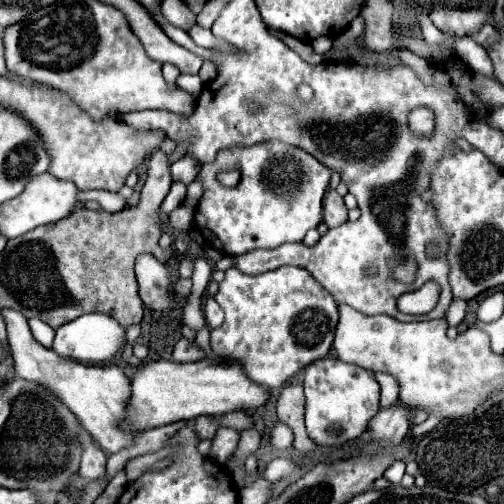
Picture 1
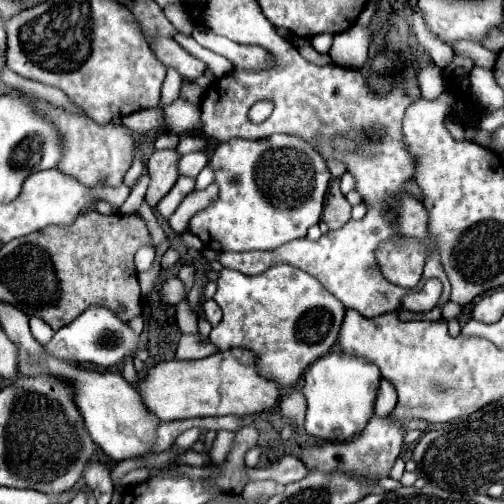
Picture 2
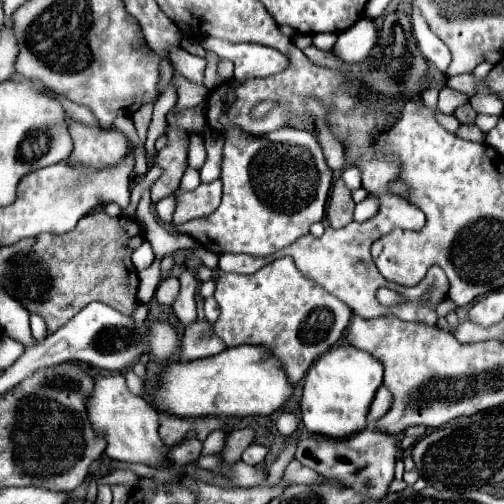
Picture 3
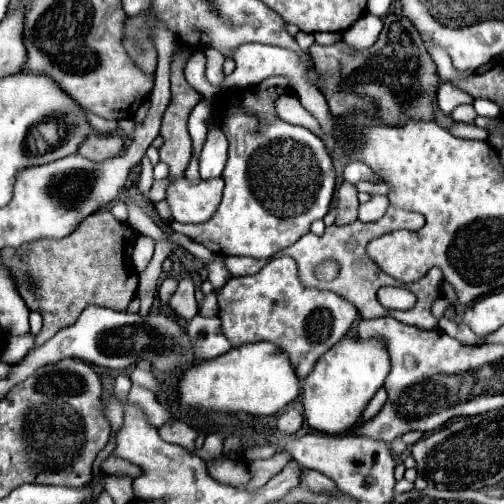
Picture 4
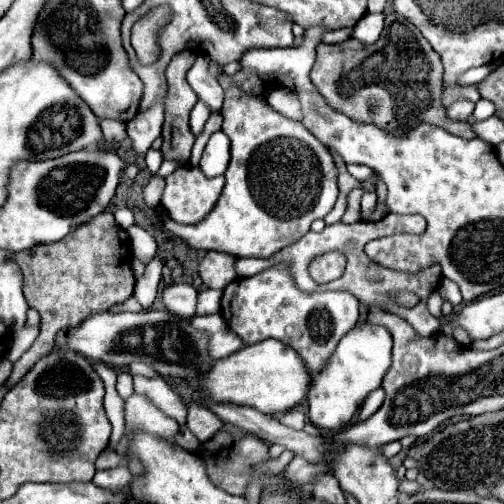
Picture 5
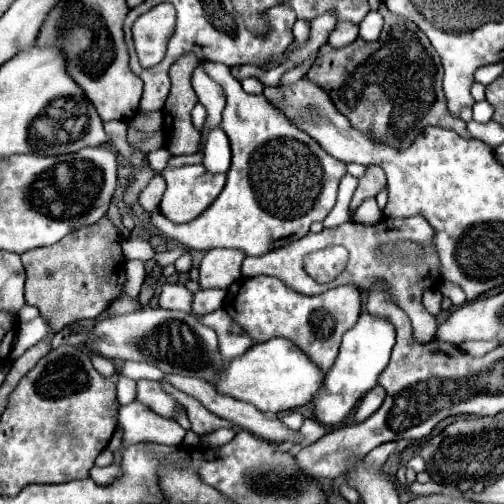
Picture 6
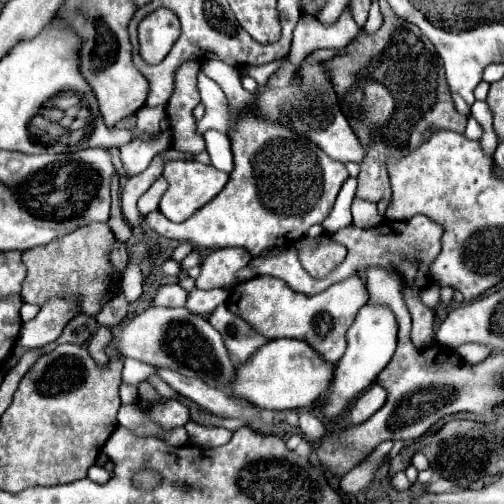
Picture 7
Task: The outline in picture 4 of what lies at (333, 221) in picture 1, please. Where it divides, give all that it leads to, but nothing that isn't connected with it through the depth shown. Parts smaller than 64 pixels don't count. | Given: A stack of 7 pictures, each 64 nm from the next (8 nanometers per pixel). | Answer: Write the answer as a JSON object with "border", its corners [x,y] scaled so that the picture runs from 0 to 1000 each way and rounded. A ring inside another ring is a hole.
{"border":[[[679,365],[671,377],[679,377],[675,385],[667,385],[667,444],[683,448],[683,444],[698,444],[710,433],[710,377],[702,369]]]}

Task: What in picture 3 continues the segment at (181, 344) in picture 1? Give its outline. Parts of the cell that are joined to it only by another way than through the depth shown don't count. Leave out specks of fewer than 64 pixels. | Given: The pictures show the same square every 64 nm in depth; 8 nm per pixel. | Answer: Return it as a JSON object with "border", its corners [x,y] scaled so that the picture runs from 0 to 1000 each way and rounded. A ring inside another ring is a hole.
{"border":[[[389,635],[361,667],[361,710],[369,714],[429,706],[440,694],[448,694],[448,683],[421,659],[421,639]]]}

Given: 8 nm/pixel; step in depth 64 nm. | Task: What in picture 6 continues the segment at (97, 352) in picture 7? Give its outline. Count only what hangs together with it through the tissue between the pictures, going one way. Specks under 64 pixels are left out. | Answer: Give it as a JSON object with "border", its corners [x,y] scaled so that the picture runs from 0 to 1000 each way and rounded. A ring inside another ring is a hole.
{"border":[[[183,702],[183,722],[187,722],[187,730],[190,730],[198,742],[206,742],[206,746],[214,746],[214,742],[222,746],[226,734],[230,734],[226,718],[214,714],[214,710],[206,710],[206,706],[198,706],[198,702]]]}

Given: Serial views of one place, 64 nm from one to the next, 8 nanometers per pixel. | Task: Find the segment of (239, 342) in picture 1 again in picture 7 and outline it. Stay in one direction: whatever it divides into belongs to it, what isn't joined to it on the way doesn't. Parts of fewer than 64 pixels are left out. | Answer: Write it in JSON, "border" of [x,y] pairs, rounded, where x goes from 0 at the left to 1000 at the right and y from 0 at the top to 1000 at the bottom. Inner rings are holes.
{"border":[[[702,544],[683,560],[659,563],[651,575],[611,587],[583,579],[563,556],[548,548],[508,548],[492,560],[464,567],[448,607],[460,623],[492,635],[508,659],[524,663],[532,675],[544,671],[591,671],[611,679],[631,694],[651,718],[671,718],[687,698],[687,655],[702,639],[710,615],[730,603],[726,560]]]}

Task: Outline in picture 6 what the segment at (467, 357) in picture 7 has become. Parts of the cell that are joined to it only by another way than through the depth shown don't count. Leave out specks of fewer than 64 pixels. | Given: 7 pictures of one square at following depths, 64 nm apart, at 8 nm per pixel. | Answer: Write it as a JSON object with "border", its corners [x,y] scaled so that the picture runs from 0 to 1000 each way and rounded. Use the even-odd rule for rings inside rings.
{"border":[[[921,679],[909,690],[933,706],[960,706],[964,698],[980,694],[980,687],[988,687],[984,679]]]}

